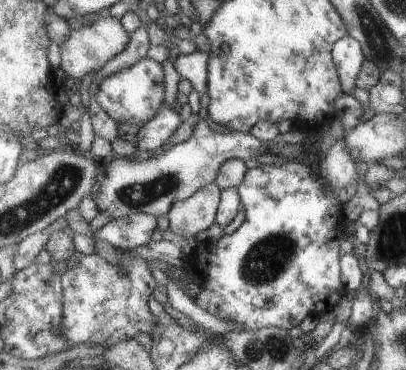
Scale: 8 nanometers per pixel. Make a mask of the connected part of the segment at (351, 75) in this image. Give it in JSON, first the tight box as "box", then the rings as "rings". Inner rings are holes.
{"box":[334,33,368,94],"rings":[[[349,33],[335,45],[334,57],[339,66],[345,92],[351,94],[358,85],[364,64],[368,61],[363,43]]]}

